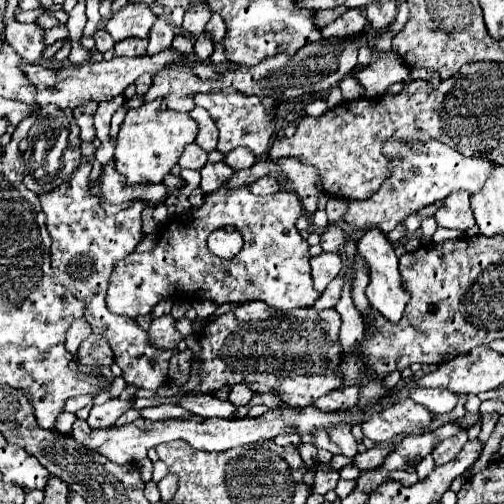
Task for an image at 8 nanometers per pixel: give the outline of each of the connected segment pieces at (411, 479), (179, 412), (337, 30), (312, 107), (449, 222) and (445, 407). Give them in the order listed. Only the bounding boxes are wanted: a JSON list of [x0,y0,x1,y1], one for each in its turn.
[[388,471,418,486],[140,404,192,420],[322,8,366,38],[304,100,328,116],[434,192,474,230],[414,388,458,414]]

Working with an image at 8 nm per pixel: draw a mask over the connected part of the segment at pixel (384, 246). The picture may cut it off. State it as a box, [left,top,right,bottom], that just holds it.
[358,228,408,322]

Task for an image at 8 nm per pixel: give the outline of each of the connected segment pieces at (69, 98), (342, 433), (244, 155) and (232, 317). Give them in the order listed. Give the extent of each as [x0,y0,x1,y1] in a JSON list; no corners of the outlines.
[[22,46,220,108],[328,424,358,458],[224,148,256,170],[196,302,342,406]]

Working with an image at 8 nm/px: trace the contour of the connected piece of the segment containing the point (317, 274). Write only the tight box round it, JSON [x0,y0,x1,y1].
[310,252,342,294]

